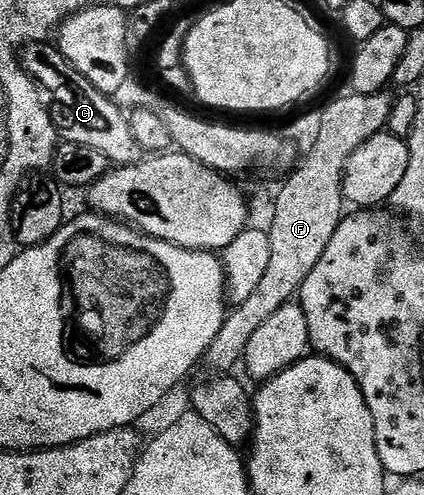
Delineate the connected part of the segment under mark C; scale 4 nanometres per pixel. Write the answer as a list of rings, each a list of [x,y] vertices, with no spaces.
[[[29,42],[27,46],[19,51],[18,61],[23,66],[24,71],[36,81],[45,95],[52,94],[50,98],[50,113],[52,122],[56,125],[56,133],[63,141],[82,144],[86,148],[98,148],[102,156],[106,156],[109,163],[119,164],[121,166],[131,166],[133,162],[141,157],[142,151],[140,146],[134,140],[134,132],[130,132],[128,123],[128,114],[120,111],[115,106],[113,99],[107,94],[103,94],[86,76],[82,76],[68,63],[66,56],[62,56],[59,45],[47,42]]]

